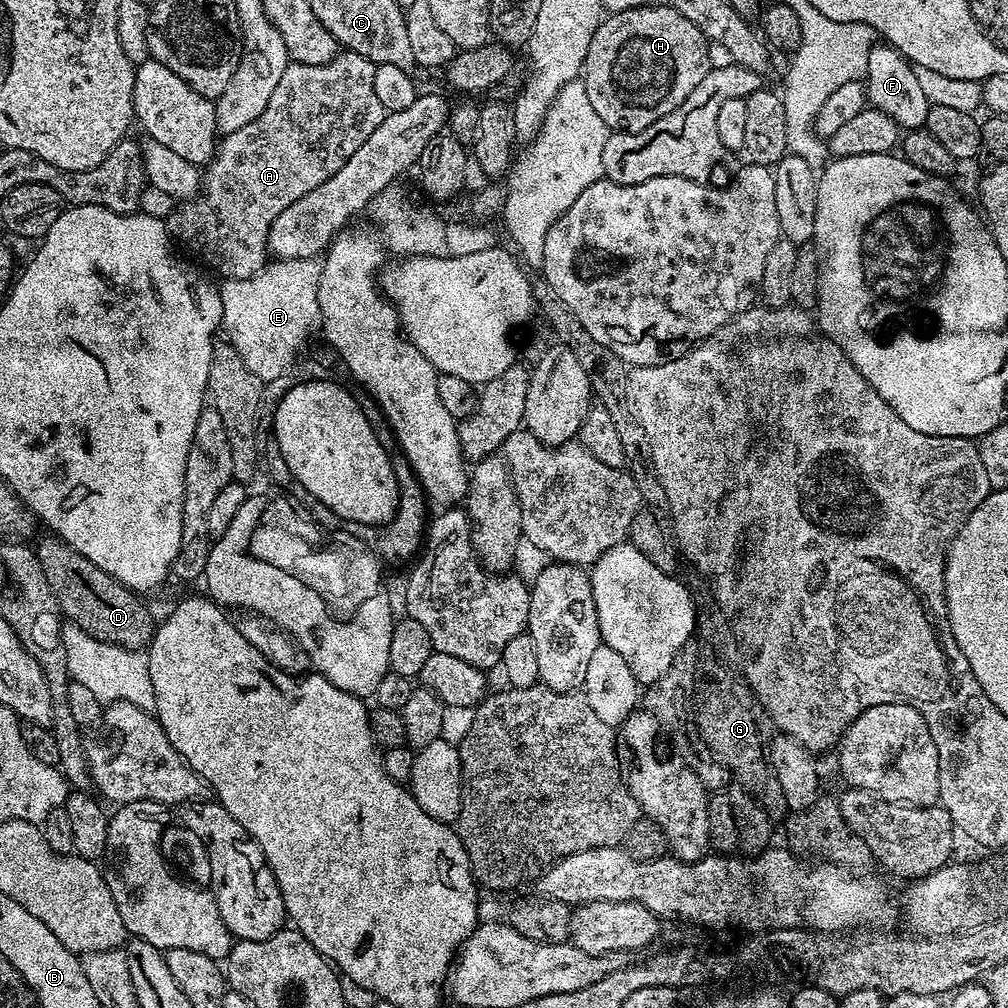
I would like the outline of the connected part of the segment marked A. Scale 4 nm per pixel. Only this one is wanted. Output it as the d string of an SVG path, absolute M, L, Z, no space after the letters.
M341 51L330 62L325 64L310 65L289 63L286 74L282 74L282 79L278 81L278 86L274 89L274 95L271 96L270 102L266 106L266 110L262 110L262 114L258 118L254 118L254 122L250 122L250 126L242 126L242 130L234 130L234 134L224 136L217 143L216 154L208 161L202 172L202 187L200 195L192 197L190 200L183 201L179 206L173 207L172 213L169 214L166 221L168 225L168 235L173 241L185 244L192 252L197 252L210 267L216 272L221 272L221 277L229 280L241 280L242 278L250 278L254 274L258 274L270 260L270 251L268 249L268 235L270 234L271 224L278 214L286 210L292 202L310 193L310 190L316 190L321 186L322 182L333 178L334 174L349 161L350 156L358 150L358 146L369 138L370 134L377 129L378 124L382 122L385 111L382 102L378 102L378 94L374 91L374 70L376 65L372 64L364 57L360 57L358 53L352 51Z

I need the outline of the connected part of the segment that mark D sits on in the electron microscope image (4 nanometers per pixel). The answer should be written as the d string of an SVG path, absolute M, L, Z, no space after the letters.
M52 536L45 537L38 546L35 545L34 551L61 615L99 641L136 651L145 649L151 643L156 622L145 604L140 602L141 597L63 541Z

